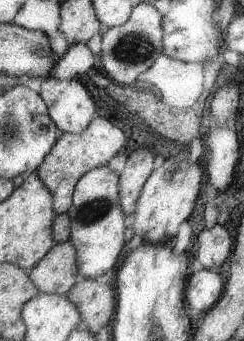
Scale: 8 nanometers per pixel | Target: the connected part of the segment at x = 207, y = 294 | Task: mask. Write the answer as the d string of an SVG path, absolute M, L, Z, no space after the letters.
M213 270L192 272L191 278L187 280L187 304L197 312L213 308L222 298L221 292L223 292L223 280Z

